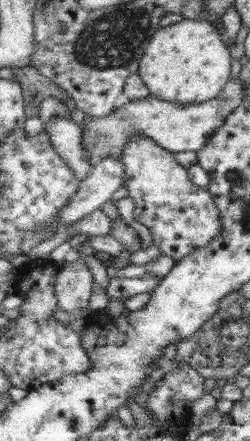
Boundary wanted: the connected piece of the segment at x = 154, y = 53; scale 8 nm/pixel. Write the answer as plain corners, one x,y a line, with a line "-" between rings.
183,19
181,22
177,24
161,27
156,34
152,37
152,41
149,43
148,49
146,50
145,56
141,59
141,78
145,81
145,84
149,89
151,89
151,95
154,97
159,97
161,99
165,99
169,102
177,102
177,103
202,103
214,98
217,98
223,89
226,88
228,82
231,78
231,72
233,72
233,68
231,68
231,62
233,62
233,58
231,57
231,52
229,52
229,44
226,42
226,39
223,34
219,34
219,25
214,24
212,22
204,20
195,20
195,19

